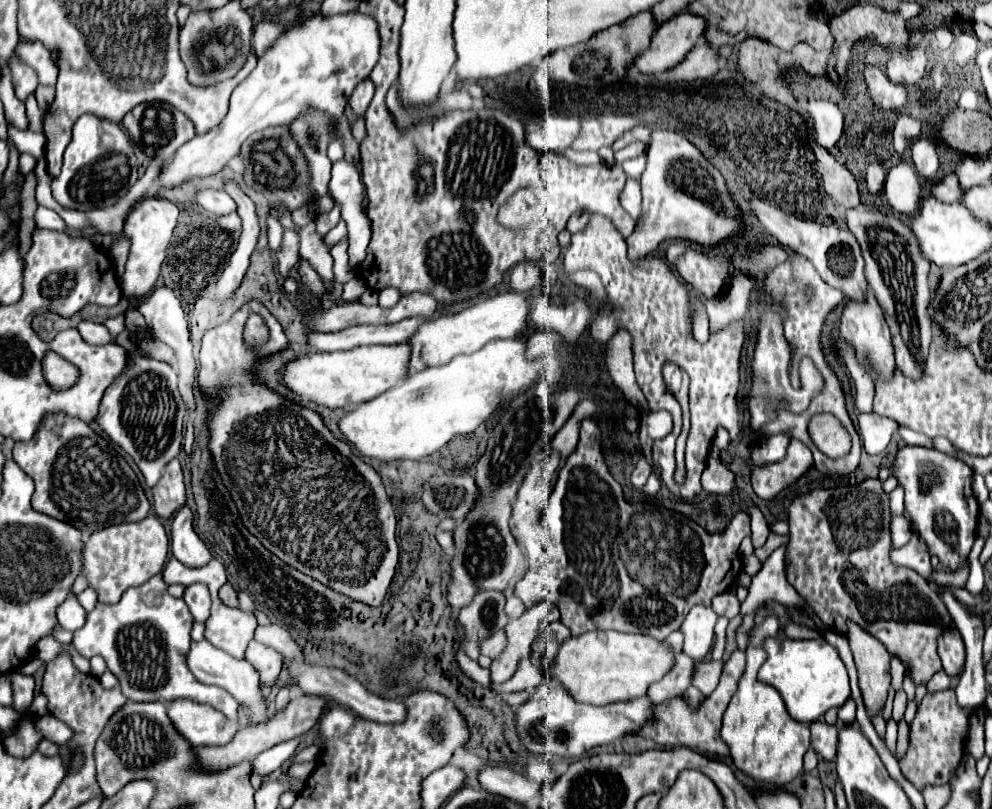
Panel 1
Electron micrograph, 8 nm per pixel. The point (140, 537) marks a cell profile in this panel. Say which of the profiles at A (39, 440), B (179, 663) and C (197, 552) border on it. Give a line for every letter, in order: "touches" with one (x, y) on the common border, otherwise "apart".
A: touches (119, 523)
B: touches (128, 588)
C: touches (169, 545)

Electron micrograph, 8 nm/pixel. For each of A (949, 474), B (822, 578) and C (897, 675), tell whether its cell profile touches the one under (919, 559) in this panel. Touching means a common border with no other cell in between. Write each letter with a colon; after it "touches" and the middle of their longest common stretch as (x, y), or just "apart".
A: touches (923, 540)
B: touches (905, 566)
C: apart

